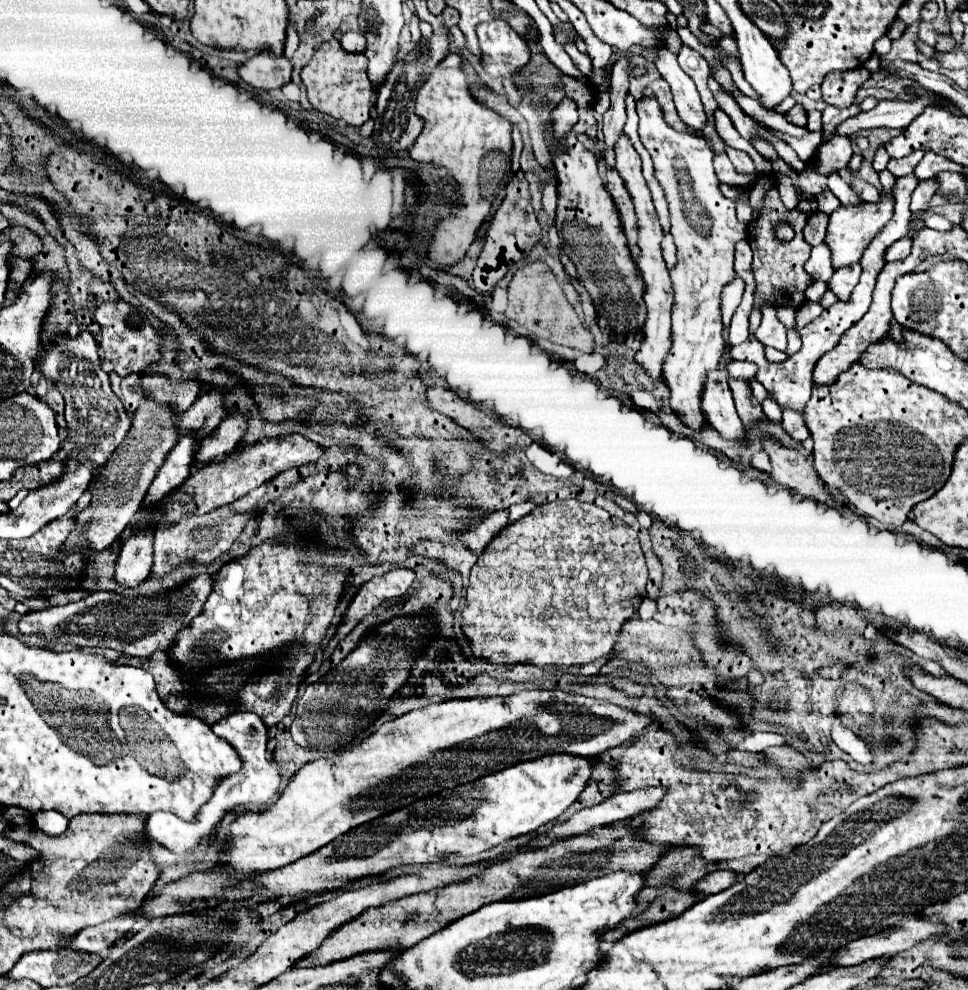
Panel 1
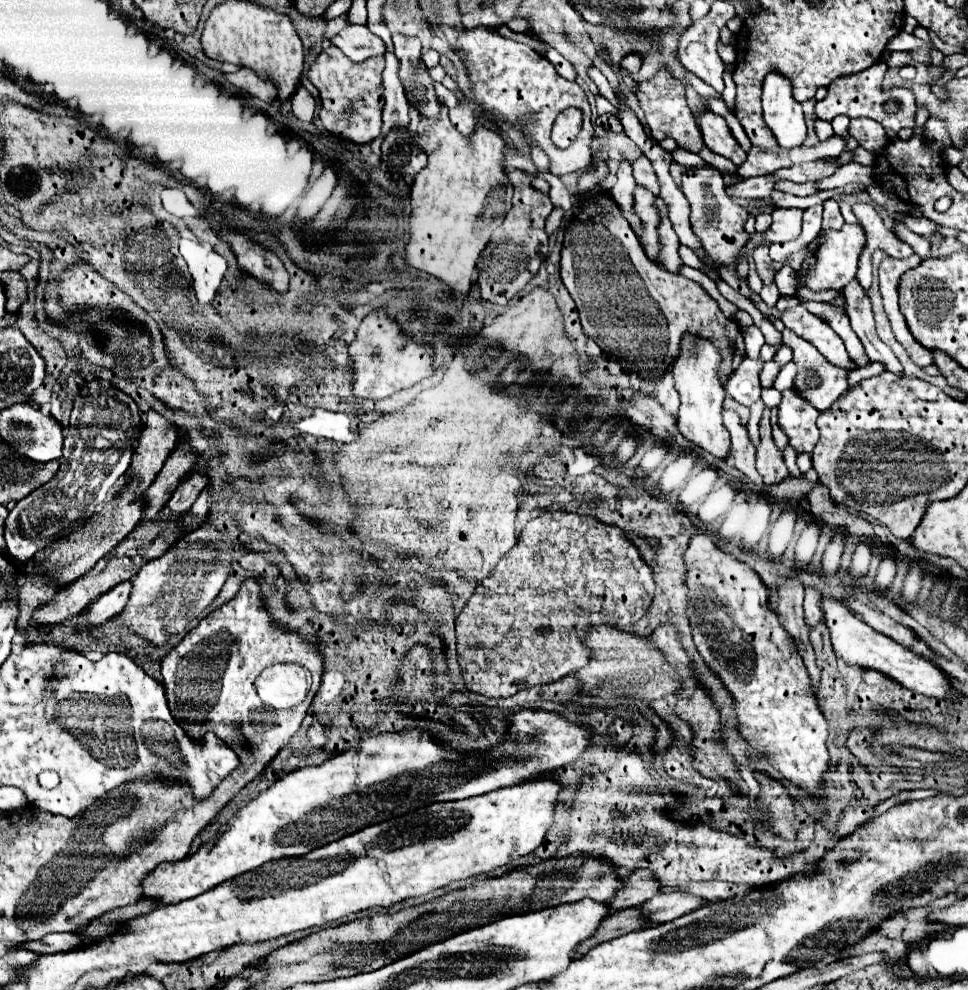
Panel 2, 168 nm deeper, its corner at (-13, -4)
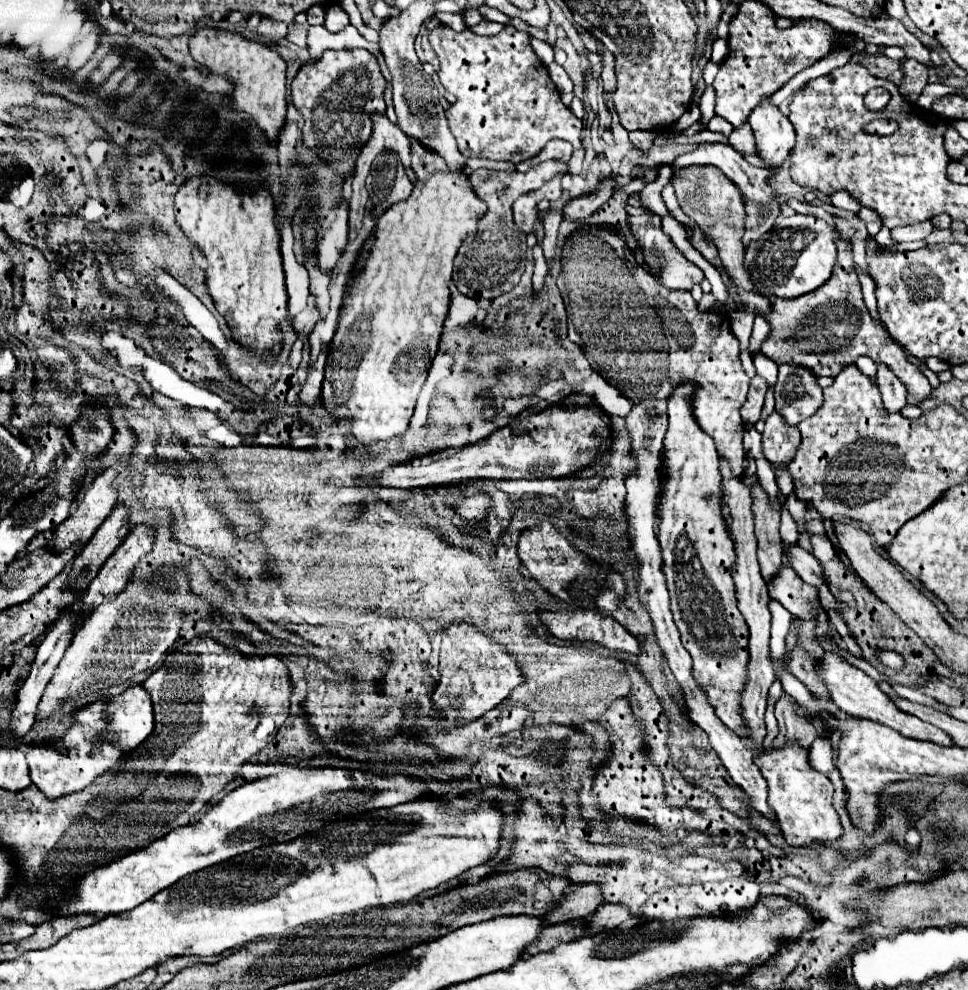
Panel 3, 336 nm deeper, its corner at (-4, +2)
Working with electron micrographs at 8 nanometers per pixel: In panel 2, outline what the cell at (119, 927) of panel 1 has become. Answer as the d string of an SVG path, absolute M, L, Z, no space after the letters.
M46 934L40 940L32 940L28 944L22 944L22 948L38 952L38 954L54 954L54 952L66 952L66 948L78 948L78 944L84 944L84 938L80 934Z

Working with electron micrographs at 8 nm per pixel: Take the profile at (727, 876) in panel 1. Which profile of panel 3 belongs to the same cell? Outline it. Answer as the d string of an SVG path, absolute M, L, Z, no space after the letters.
M601 906L593 916L587 918L587 926L591 926L589 932L601 932L601 930L613 930L619 928L621 924L627 924L627 920L635 918L635 914L631 914L631 910L627 906Z

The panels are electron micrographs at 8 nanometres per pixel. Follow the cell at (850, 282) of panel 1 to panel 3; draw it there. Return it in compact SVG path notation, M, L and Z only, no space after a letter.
M877 362L877 382L881 384L881 396L883 406L891 412L899 412L907 406L907 390L905 384L899 382L899 378L887 368Z

